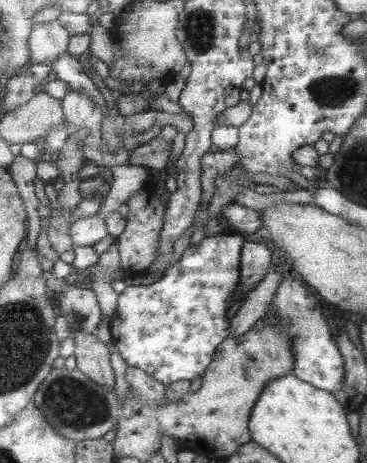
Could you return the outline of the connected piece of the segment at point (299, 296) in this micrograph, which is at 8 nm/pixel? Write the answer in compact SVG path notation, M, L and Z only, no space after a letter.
M281 264L273 265L271 272L273 271L280 271L283 278L275 293L275 301L269 314L274 314L276 321L293 318L293 325L287 329L289 336L293 336L293 351L297 358L293 373L324 390L343 389L347 379L346 356L343 355L338 340L333 337L328 327L329 322L326 320L327 313L324 311L323 299L319 295L311 294L301 281L288 273L288 269L282 270Z

